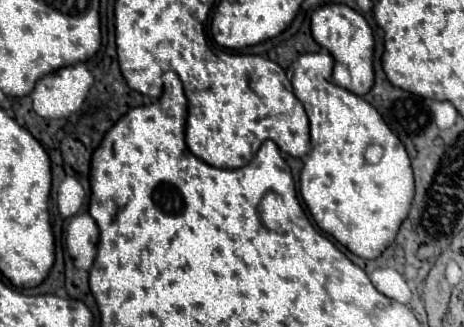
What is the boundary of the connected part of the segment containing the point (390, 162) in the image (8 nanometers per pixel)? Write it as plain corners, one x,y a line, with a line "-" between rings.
327,52
303,54
292,64
293,93
307,109
311,123
311,153
303,158
299,191
315,223
325,233
333,235
357,257
377,259
395,241
409,213
415,189
413,171
403,143
385,125
377,109
332,82
333,65

